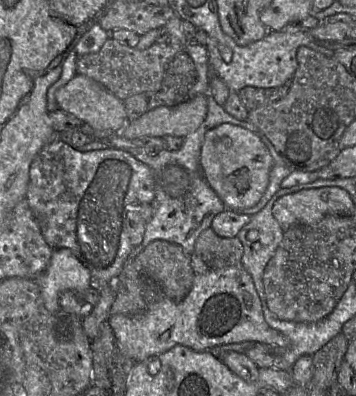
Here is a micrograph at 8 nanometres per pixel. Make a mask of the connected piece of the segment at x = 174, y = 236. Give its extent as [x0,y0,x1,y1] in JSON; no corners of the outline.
[129,96,292,257]

